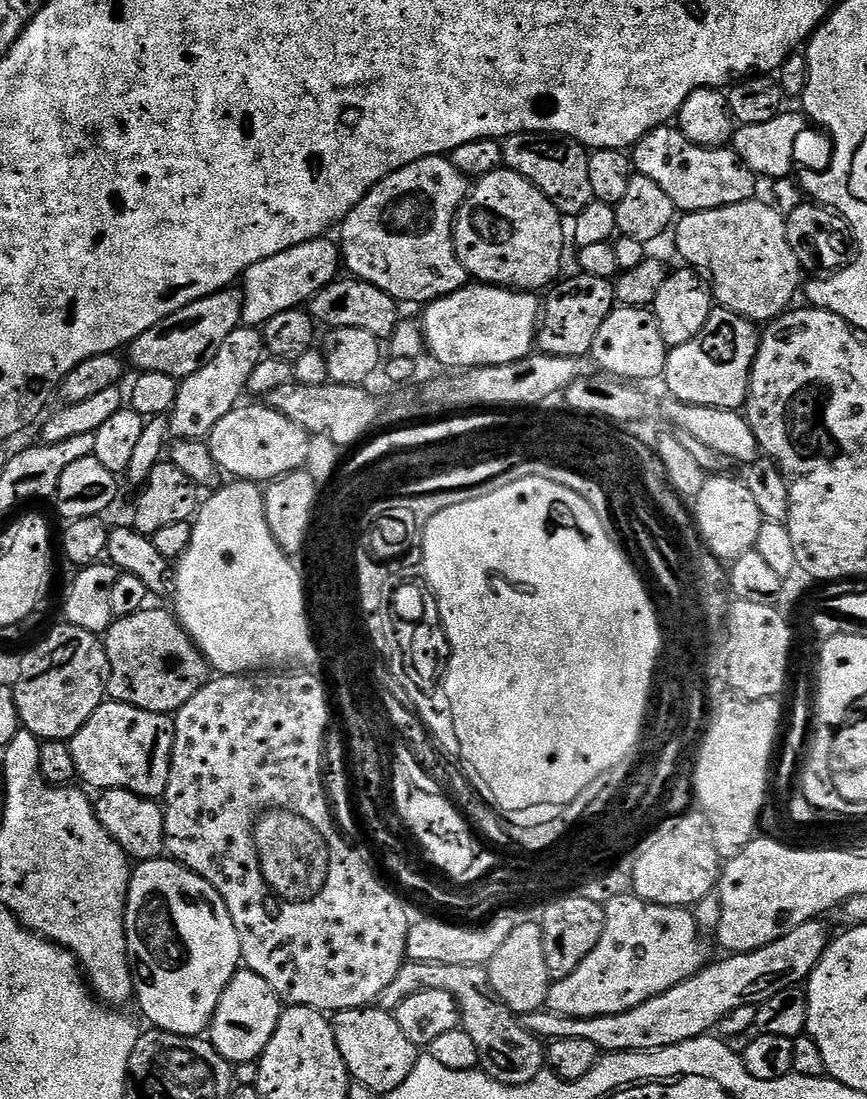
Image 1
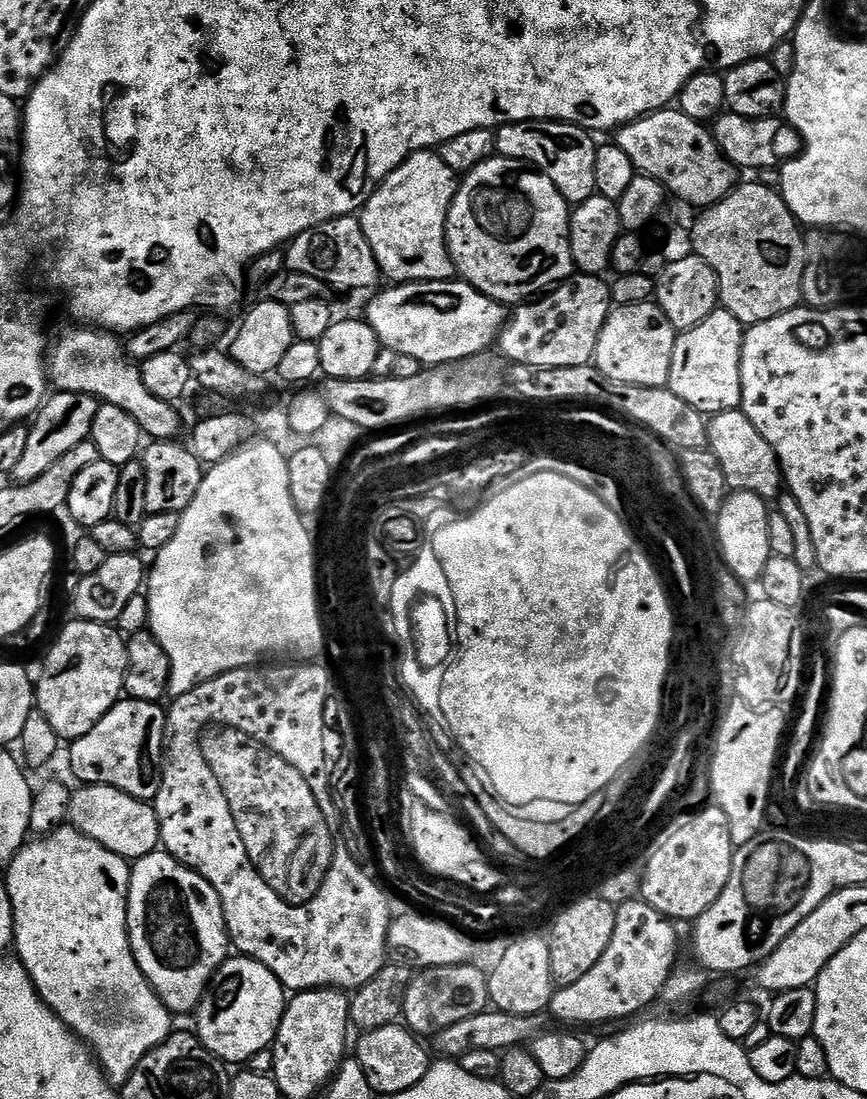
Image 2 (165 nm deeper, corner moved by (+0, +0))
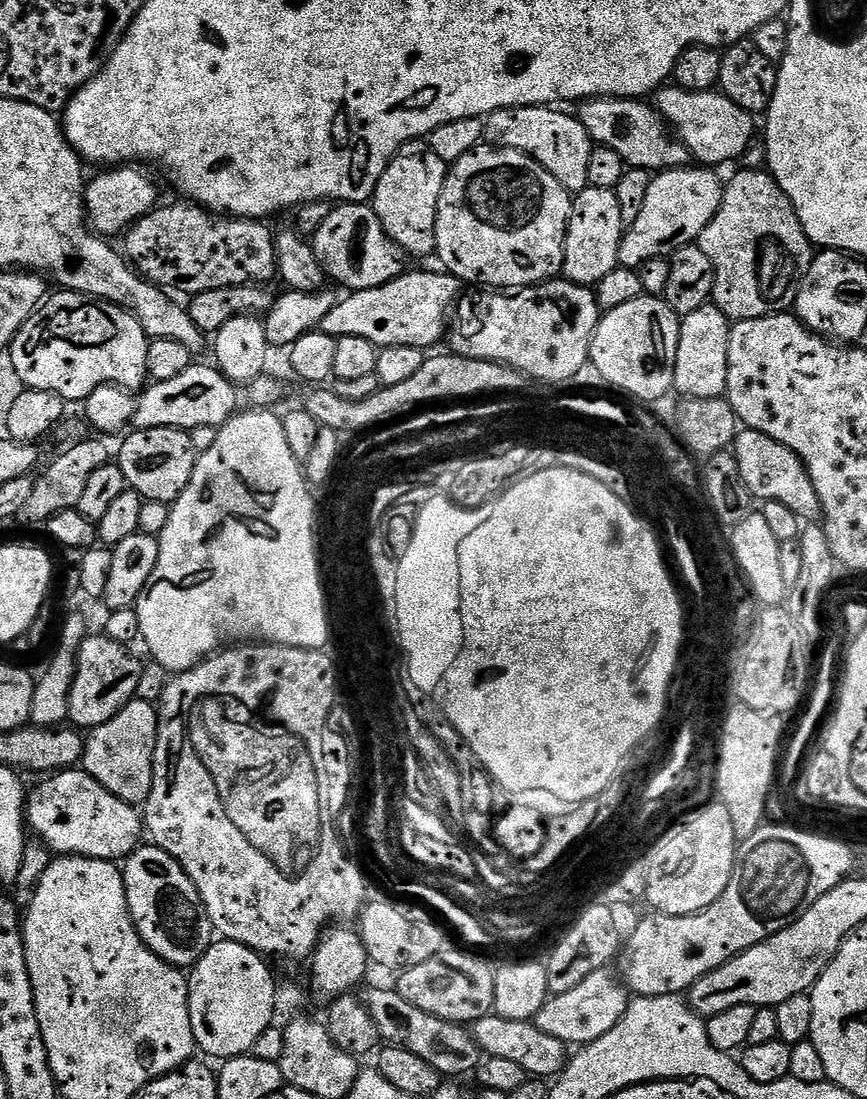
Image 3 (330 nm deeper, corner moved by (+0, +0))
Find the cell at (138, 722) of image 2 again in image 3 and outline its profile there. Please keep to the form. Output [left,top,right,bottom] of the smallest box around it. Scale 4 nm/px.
[82,698,160,806]

